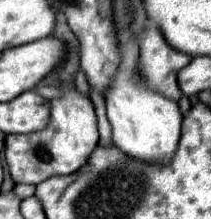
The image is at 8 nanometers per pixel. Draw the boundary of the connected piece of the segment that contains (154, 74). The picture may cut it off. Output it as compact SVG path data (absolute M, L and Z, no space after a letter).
M149 26L143 32L139 48L139 72L145 76L149 88L179 102L181 90L177 84L177 72L191 62L191 56L171 48L157 26Z

